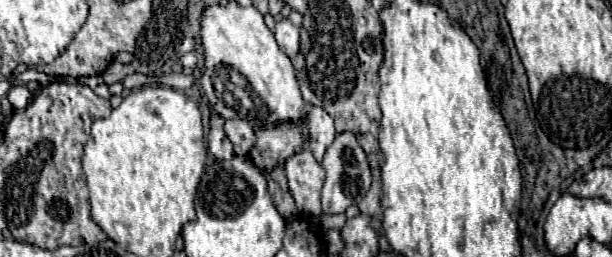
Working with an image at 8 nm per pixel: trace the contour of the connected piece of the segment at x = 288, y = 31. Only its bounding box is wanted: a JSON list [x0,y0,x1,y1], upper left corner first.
[274,17,300,59]

